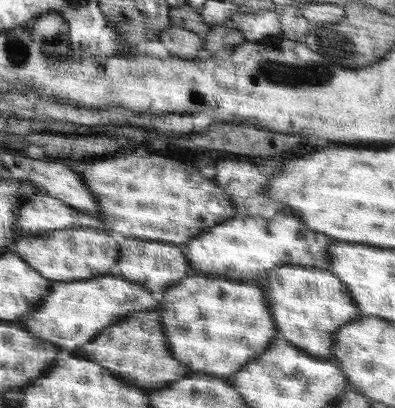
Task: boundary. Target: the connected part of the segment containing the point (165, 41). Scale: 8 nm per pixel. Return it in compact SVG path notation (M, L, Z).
M171 25L158 35L158 41L165 46L171 56L179 56L185 60L203 57L200 52L204 44L203 36L188 29Z

